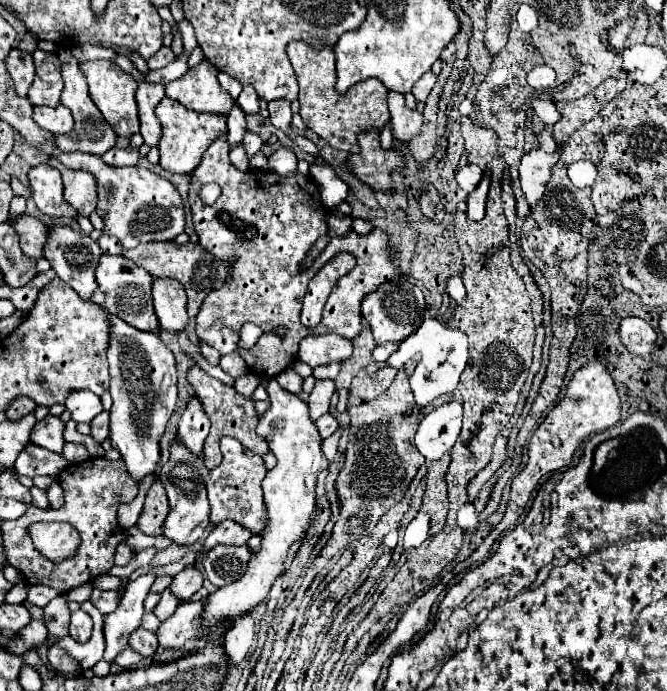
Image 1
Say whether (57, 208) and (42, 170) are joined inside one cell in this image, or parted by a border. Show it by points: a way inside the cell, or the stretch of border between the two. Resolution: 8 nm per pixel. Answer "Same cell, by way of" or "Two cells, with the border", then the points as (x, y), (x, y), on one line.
Same cell, by way of (54, 189)

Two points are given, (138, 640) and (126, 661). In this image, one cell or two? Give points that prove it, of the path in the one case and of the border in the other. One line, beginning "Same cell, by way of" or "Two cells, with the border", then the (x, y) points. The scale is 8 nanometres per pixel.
Two cells, with the border (128, 646), (131, 647), (133, 651), (139, 653), (141, 657), (144, 657), (144, 660)

